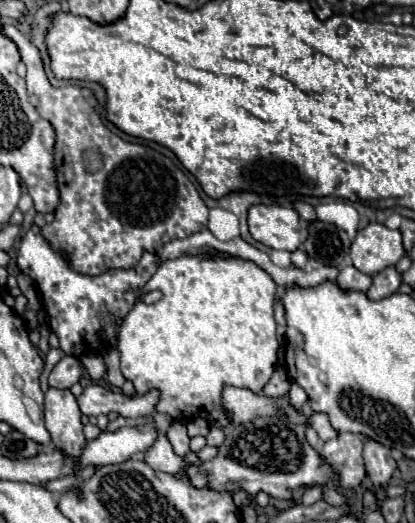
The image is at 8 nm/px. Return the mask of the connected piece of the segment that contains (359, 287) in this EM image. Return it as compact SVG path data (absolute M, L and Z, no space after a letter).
M348 265L348 267L342 267L340 269L340 275L336 279L336 285L342 291L364 291L366 293L368 287L372 285L372 277L360 273L356 267Z

